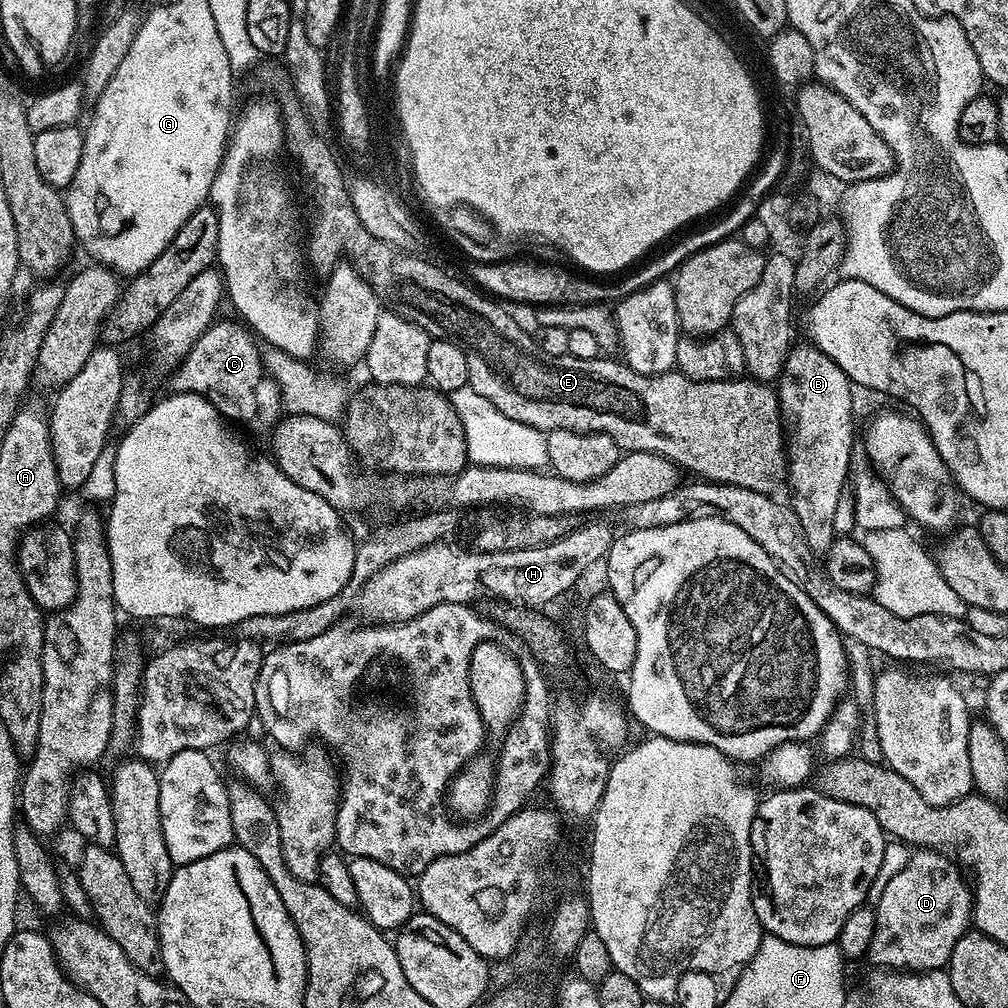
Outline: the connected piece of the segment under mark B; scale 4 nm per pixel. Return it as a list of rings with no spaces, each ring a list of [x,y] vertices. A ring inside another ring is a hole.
[[[811,342],[803,343],[797,343],[789,352],[778,381],[780,415],[790,433],[790,443],[786,448],[786,484],[792,487],[790,506],[802,526],[806,546],[813,556],[824,558],[838,539],[834,530],[834,514],[840,496],[846,492],[848,471],[852,468],[854,385],[833,360],[826,358]]]

